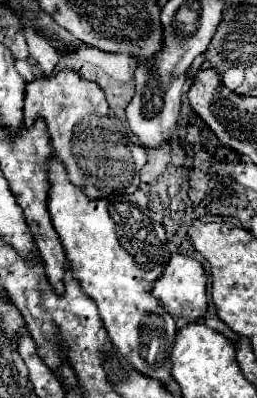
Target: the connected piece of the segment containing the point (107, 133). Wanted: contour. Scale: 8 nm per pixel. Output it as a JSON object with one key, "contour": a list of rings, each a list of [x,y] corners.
{"contour":[[[73,71],[27,83],[23,127],[31,127],[37,119],[45,121],[55,157],[65,163],[71,183],[85,191],[89,199],[107,199],[115,193],[127,195],[139,189],[139,171],[147,163],[147,149],[129,141],[125,123],[113,115],[97,83],[81,79]]]}

